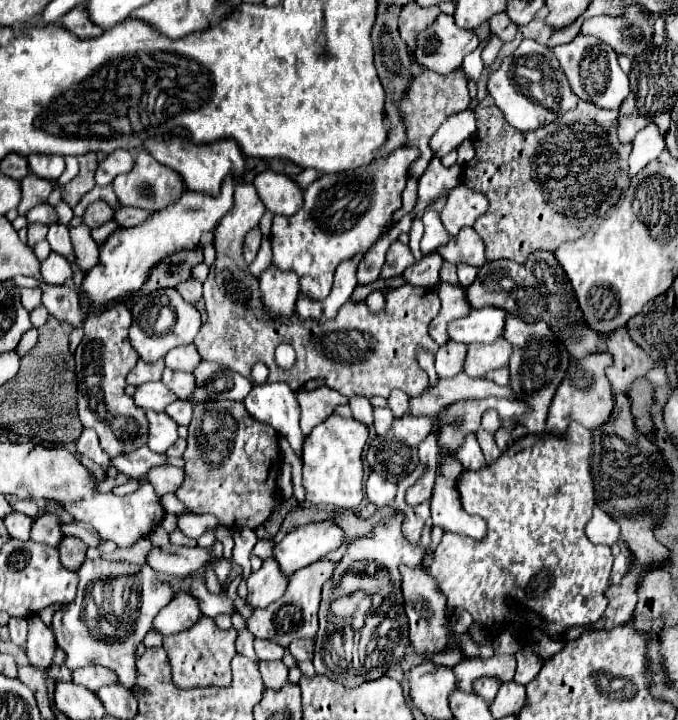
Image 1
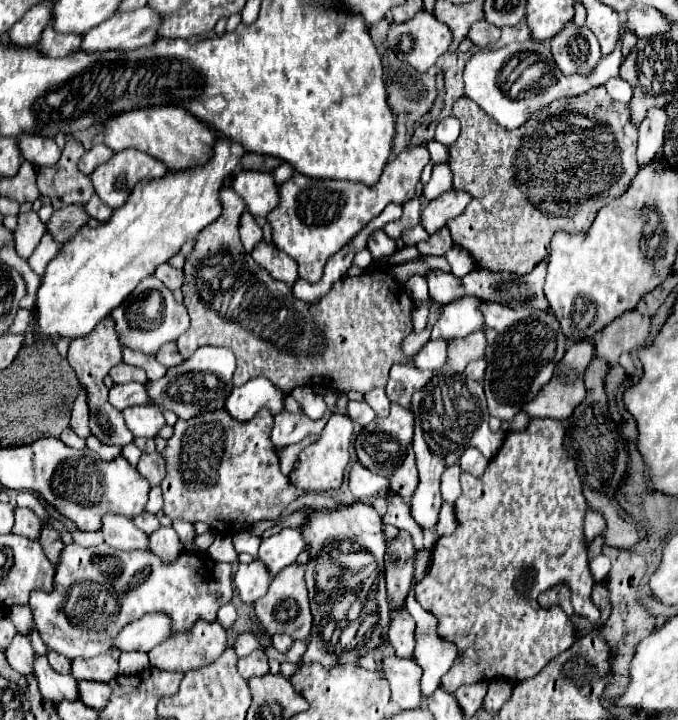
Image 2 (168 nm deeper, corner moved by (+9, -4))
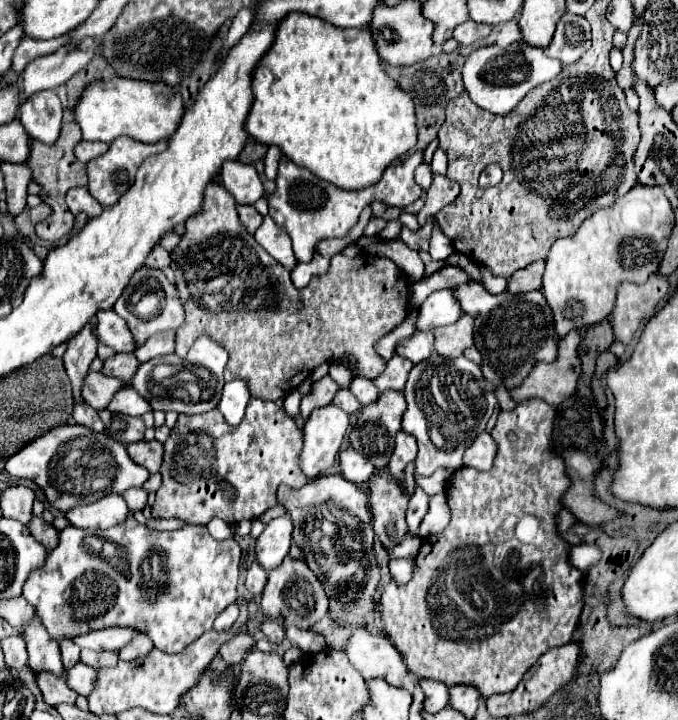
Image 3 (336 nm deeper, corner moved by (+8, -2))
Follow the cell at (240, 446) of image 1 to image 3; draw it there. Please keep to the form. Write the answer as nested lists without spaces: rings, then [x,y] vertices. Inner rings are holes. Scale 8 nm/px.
[[[263,399],[249,401],[245,419],[237,427],[227,425],[219,409],[203,415],[179,415],[171,437],[165,441],[165,459],[161,465],[163,483],[155,493],[153,517],[177,517],[193,525],[207,525],[213,517],[219,517],[229,525],[237,525],[243,519],[255,519],[277,505],[277,489],[281,483],[291,489],[299,489],[309,483],[309,479],[303,477],[301,469],[295,465],[299,445],[303,445],[303,435],[299,433],[293,417],[281,411],[275,403]]]

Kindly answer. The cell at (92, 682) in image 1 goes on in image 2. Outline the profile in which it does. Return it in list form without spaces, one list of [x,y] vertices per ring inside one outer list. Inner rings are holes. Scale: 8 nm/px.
[[[110,653],[96,655],[94,659],[74,659],[72,677],[74,679],[92,679],[92,681],[110,681],[118,675],[118,661]]]

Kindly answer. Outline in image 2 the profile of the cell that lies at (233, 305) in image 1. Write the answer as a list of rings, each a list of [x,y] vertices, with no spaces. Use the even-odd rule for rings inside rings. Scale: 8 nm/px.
[[[226,187],[220,191],[220,203],[222,215],[198,233],[194,249],[184,263],[182,293],[190,315],[190,327],[178,337],[178,351],[184,359],[194,355],[202,345],[228,347],[236,355],[236,371],[232,377],[234,387],[262,375],[284,393],[290,393],[298,385],[322,385],[338,393],[348,389],[366,393],[372,387],[386,387],[388,371],[394,363],[412,365],[412,357],[402,355],[400,343],[404,335],[412,331],[414,303],[400,281],[390,277],[384,269],[370,269],[356,277],[342,277],[328,291],[326,299],[312,305],[302,303],[300,299],[294,299],[292,289],[286,287],[286,283],[270,279],[270,273],[262,271],[252,255],[244,251],[238,235],[238,221],[246,209],[244,201]]]

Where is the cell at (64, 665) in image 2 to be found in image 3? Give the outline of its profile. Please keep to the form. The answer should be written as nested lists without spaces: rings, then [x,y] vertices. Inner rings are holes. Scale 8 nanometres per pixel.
[[[61,641],[61,655],[63,655],[63,665],[69,671],[79,661],[79,647],[73,641]]]

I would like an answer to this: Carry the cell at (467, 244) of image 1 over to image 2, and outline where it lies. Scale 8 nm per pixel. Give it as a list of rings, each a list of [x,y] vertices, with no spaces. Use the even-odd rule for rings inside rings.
[[[442,227],[442,231],[436,231],[434,235],[430,235],[426,241],[418,243],[416,247],[424,257],[428,257],[428,255],[446,255],[446,251],[452,247],[450,231],[446,227]]]

